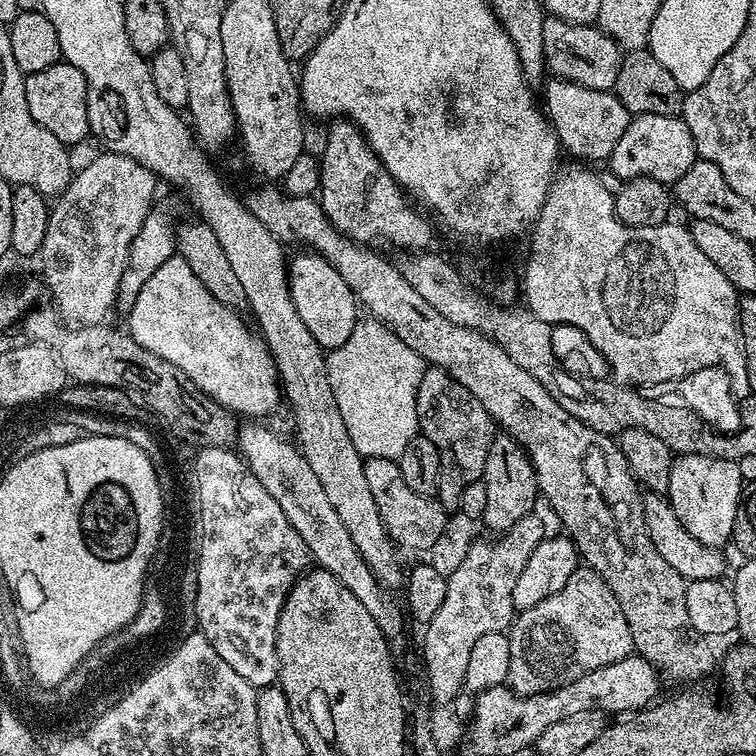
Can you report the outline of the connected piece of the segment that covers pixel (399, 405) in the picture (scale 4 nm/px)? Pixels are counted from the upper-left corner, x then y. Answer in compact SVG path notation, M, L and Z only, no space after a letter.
M357 319L350 338L327 353L330 390L334 390L334 402L338 402L342 422L346 422L346 434L350 434L350 442L360 451L360 455L399 461L402 450L406 450L409 442L420 432L416 399L426 365L421 356L410 350L410 346L406 346L406 342L402 342L402 338L398 338L381 320L367 319Z

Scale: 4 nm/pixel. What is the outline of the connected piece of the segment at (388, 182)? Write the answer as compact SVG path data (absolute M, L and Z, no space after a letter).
M336 118L329 124L332 125L328 128L324 157L320 156L318 160L318 199L333 226L357 244L365 246L376 246L379 240L385 240L398 248L427 249L432 240L431 226L407 204L405 193L386 171L358 125L348 118Z

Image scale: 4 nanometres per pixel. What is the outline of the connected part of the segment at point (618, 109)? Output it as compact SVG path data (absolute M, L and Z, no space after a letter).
M559 78L549 79L544 86L548 123L559 138L561 149L580 162L605 161L611 157L630 119L626 106L622 106L619 98L611 91L594 90Z

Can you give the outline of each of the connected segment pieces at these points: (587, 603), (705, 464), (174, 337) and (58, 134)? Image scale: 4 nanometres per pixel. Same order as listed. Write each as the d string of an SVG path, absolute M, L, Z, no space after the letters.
M577 570L570 574L566 586L538 602L538 606L523 609L513 619L507 633L510 642L510 670L507 687L520 696L536 696L539 692L551 692L563 684L573 684L579 676L602 666L610 666L622 658L633 655L630 626L612 599L612 591L604 584L603 578L591 570Z
M677 455L668 472L666 499L682 526L698 540L711 548L723 549L732 539L734 518L740 505L742 479L735 460L713 456Z
M173 258L162 262L162 266L158 266L158 270L154 270L154 274L150 274L150 278L142 286L142 290L136 296L136 300L130 305L129 312L132 313L128 316L128 325L126 325L126 328L135 341L135 347L150 353L155 359L170 362L172 367L180 373L183 379L191 382L199 391L201 388L201 390L204 391L203 395L207 397L207 399L216 401L216 403L227 408L228 411L233 414L239 414L241 417L243 417L242 415L248 416L244 418L264 418L260 416L266 415L267 412L274 411L276 403L281 403L282 389L278 383L276 363L272 360L271 354L268 353L268 345L264 343L263 339L261 339L251 327L248 329L247 326L240 321L239 315L241 313L239 311L226 307L218 298L214 298L214 294L210 294L210 290L206 286L202 286L202 282L194 274L194 270L190 270L190 266L185 260Z
M57 62L46 66L44 70L29 72L25 75L24 85L26 86L26 106L30 106L30 114L38 126L46 126L54 138L61 140L65 146L73 146L85 135L89 135L88 127L88 103L86 102L86 78L82 78L82 70L78 70L67 62Z

